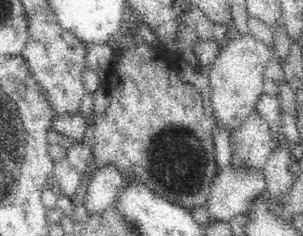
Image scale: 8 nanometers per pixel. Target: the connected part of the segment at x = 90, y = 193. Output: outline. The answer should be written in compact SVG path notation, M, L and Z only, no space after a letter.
M110 164L102 166L93 174L84 197L86 211L103 212L118 199L118 195L127 187L125 175Z

